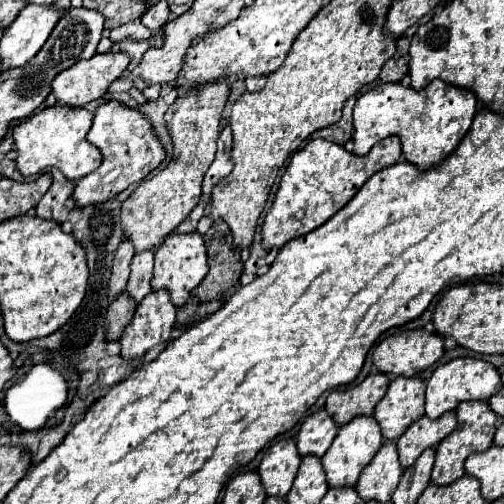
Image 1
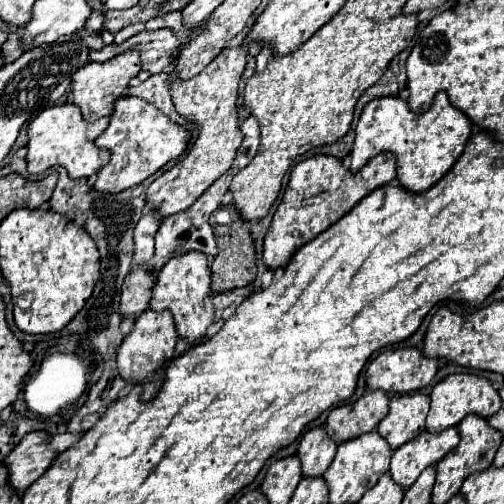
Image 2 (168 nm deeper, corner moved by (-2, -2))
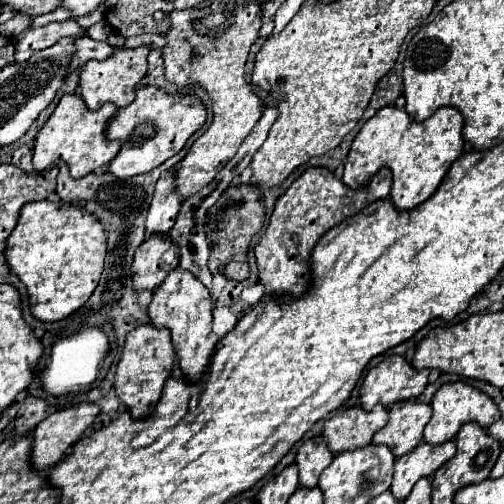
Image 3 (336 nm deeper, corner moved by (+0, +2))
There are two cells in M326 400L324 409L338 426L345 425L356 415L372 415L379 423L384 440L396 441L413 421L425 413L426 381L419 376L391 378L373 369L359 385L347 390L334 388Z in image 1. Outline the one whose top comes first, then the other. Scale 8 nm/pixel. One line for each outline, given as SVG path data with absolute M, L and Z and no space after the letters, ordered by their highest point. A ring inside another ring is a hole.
M373 369L351 389L334 388L326 399L324 409L338 426L345 425L356 415L372 415L377 403L385 396L390 380L391 376Z
M419 376L391 378L385 396L372 417L379 423L384 440L396 441L425 413L426 381Z

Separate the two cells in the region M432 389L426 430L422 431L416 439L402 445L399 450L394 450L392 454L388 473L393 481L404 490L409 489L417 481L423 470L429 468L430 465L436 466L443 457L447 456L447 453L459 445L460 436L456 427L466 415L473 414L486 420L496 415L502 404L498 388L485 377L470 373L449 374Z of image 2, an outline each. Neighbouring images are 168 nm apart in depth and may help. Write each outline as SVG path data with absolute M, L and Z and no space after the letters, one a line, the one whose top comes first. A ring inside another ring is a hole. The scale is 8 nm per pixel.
M470 373L449 374L441 382L432 387L430 394L430 410L426 418L428 433L443 432L444 429L457 427L466 415L475 415L489 419L498 413L502 400L499 389L494 387L485 377Z
M455 427L439 433L424 430L416 439L394 450L388 473L397 485L407 490L423 470L430 465L436 466L459 442L460 436Z

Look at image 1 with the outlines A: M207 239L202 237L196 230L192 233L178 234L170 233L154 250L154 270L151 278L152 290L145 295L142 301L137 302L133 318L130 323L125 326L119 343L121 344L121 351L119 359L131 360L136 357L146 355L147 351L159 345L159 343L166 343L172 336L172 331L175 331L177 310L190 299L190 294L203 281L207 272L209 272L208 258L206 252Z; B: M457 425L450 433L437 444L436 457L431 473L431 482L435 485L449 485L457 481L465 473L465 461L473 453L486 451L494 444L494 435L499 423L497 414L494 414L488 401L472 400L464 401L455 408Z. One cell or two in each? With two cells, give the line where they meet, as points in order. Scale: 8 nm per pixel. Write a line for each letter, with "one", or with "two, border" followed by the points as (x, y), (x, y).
A: two, border (152, 290), (165, 288), (170, 299), (178, 307)
B: one

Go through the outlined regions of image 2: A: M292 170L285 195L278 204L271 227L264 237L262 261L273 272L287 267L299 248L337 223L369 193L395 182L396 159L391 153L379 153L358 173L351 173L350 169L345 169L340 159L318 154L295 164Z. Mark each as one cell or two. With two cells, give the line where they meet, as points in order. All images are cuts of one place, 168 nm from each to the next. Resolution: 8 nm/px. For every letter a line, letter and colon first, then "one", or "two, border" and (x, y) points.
A: one

